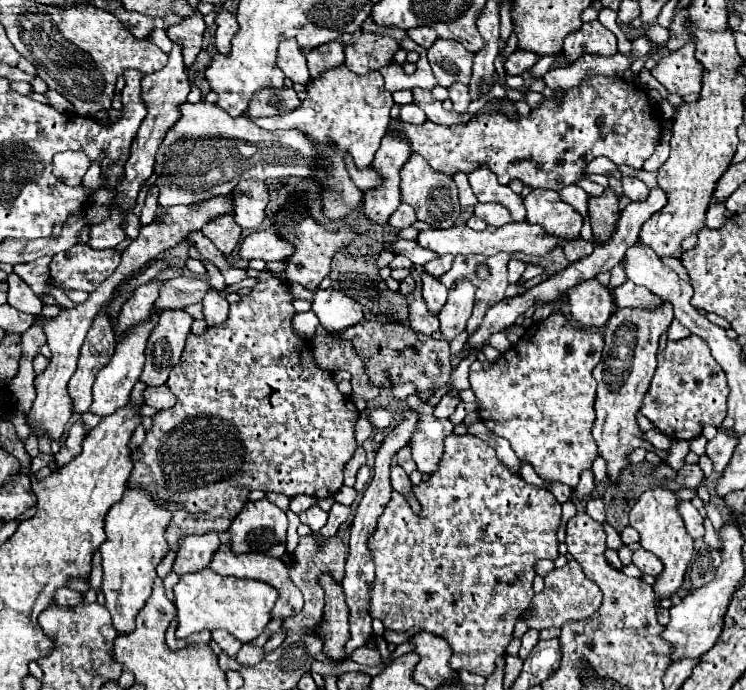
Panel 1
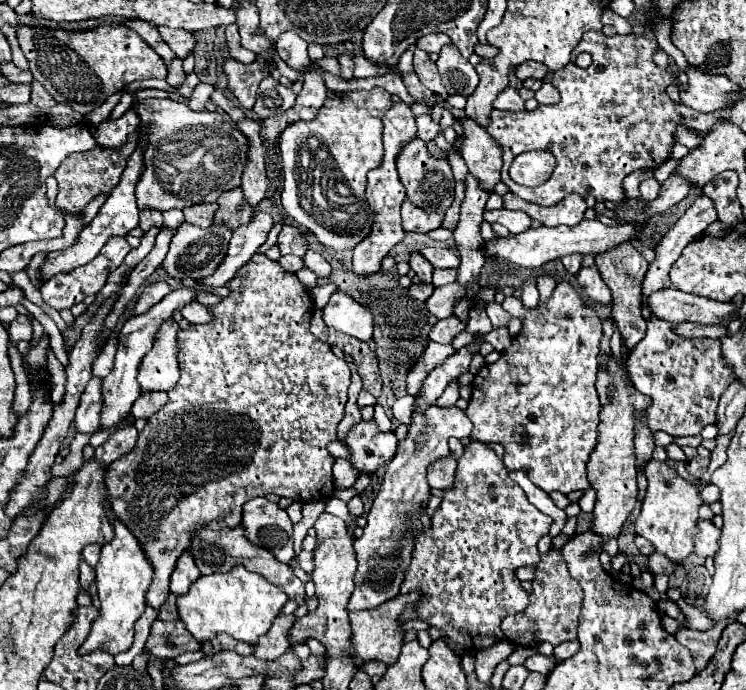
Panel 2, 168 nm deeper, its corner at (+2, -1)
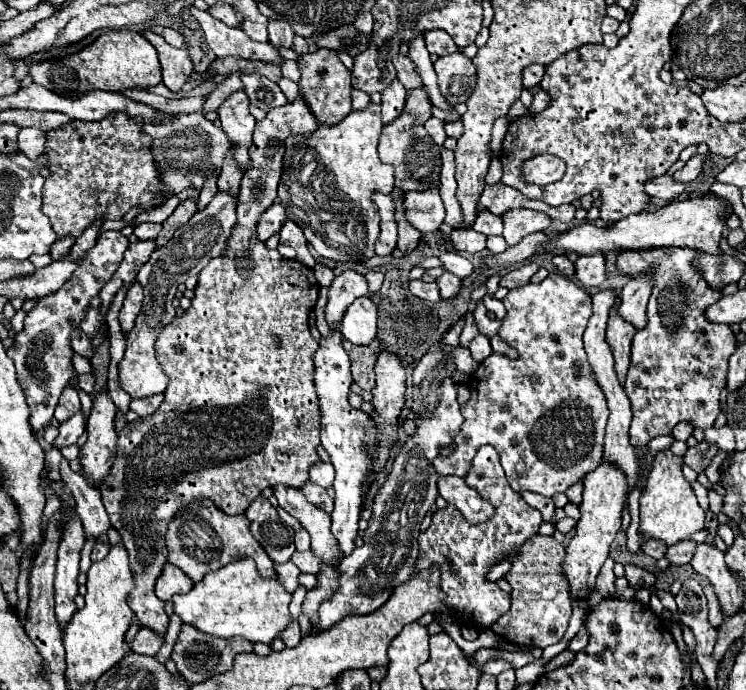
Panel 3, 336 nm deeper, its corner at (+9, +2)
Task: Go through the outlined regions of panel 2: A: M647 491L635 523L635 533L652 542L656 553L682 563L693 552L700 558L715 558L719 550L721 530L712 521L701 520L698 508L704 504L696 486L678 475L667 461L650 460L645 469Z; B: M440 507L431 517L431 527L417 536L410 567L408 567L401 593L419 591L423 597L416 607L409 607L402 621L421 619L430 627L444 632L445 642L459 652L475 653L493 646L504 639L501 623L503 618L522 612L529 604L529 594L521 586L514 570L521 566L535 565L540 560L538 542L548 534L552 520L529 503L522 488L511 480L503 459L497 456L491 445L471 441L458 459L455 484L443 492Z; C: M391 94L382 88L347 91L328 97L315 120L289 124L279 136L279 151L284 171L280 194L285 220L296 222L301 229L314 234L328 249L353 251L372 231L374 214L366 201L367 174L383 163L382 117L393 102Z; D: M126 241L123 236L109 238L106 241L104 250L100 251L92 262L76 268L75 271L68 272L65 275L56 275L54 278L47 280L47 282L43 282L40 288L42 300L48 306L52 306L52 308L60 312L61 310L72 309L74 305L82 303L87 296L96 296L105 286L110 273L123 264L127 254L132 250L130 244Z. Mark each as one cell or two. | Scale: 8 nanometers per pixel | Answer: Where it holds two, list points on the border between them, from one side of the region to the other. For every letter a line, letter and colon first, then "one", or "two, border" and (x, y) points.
A: two, border (700, 519), (698, 521), (698, 530), (693, 535), (693, 551)
B: one
C: one
D: one

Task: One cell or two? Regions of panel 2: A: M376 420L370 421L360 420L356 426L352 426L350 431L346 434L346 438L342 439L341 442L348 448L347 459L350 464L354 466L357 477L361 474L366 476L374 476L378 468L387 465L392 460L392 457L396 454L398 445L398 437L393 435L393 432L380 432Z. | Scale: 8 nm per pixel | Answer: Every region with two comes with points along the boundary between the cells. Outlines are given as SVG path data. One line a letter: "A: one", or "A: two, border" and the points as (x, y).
A: one

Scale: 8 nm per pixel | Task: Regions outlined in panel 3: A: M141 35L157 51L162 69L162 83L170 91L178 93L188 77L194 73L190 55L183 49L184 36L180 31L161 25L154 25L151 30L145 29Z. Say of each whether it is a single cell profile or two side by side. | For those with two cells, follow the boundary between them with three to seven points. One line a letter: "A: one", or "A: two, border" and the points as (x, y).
A: two, border (150, 30), (156, 32), (173, 46), (182, 48)

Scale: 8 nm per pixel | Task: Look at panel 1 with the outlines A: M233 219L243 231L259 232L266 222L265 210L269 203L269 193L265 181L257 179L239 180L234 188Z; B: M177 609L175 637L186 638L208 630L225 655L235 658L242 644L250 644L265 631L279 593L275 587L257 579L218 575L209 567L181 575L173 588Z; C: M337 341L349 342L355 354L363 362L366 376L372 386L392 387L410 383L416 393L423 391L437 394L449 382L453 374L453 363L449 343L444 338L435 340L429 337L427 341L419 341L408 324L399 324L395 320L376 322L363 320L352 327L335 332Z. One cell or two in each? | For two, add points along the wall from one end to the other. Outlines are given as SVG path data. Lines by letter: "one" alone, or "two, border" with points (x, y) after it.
A: one
B: two, border (210, 631), (217, 629), (226, 630), (243, 643)
C: one

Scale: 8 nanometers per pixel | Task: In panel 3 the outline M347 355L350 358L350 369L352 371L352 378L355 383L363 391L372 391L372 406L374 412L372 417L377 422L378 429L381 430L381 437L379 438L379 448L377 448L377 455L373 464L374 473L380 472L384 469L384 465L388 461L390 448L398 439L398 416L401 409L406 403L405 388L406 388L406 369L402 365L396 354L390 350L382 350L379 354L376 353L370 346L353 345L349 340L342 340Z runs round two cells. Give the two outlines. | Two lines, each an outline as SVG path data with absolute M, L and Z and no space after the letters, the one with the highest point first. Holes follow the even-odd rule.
M342 340L347 355L350 358L352 378L363 391L372 391L376 384L376 365L378 354L370 346L353 345L349 340Z
M382 350L378 354L374 372L376 374L376 384L372 390L373 394L370 402L374 408L372 417L374 421L377 422L378 429L381 430L381 437L379 438L380 446L377 448L377 455L373 464L373 471L377 473L384 469L384 465L389 458L390 448L398 439L398 416L406 403L406 369L404 369L404 366L396 354L391 353L390 350Z

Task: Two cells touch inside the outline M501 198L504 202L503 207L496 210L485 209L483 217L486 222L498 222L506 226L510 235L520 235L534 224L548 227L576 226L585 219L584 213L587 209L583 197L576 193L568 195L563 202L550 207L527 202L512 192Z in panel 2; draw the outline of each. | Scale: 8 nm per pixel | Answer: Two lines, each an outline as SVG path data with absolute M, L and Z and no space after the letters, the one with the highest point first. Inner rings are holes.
M508 192L501 198L504 202L503 208L507 210L522 210L533 218L535 224L548 227L560 225L576 226L585 219L584 213L587 209L587 204L584 202L583 197L576 193L568 195L563 202L550 207L527 202L527 200L521 199L516 194L512 194L512 192Z
M503 207L496 210L485 209L483 217L486 222L498 222L502 226L506 226L510 235L520 235L535 224L533 218L528 216L526 212L522 210L507 210Z

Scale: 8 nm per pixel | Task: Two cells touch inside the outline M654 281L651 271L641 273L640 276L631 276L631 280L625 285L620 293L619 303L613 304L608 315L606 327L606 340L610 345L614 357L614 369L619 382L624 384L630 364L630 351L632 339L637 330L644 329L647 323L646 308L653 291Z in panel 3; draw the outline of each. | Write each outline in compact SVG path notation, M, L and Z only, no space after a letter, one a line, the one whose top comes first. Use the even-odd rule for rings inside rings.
M648 271L640 276L631 276L631 280L620 293L618 314L637 330L644 329L647 323L646 308L653 285L651 271Z
M618 303L613 304L608 315L606 340L613 352L614 369L622 384L624 384L629 370L632 339L636 332L637 329L625 322L625 318L618 314Z

